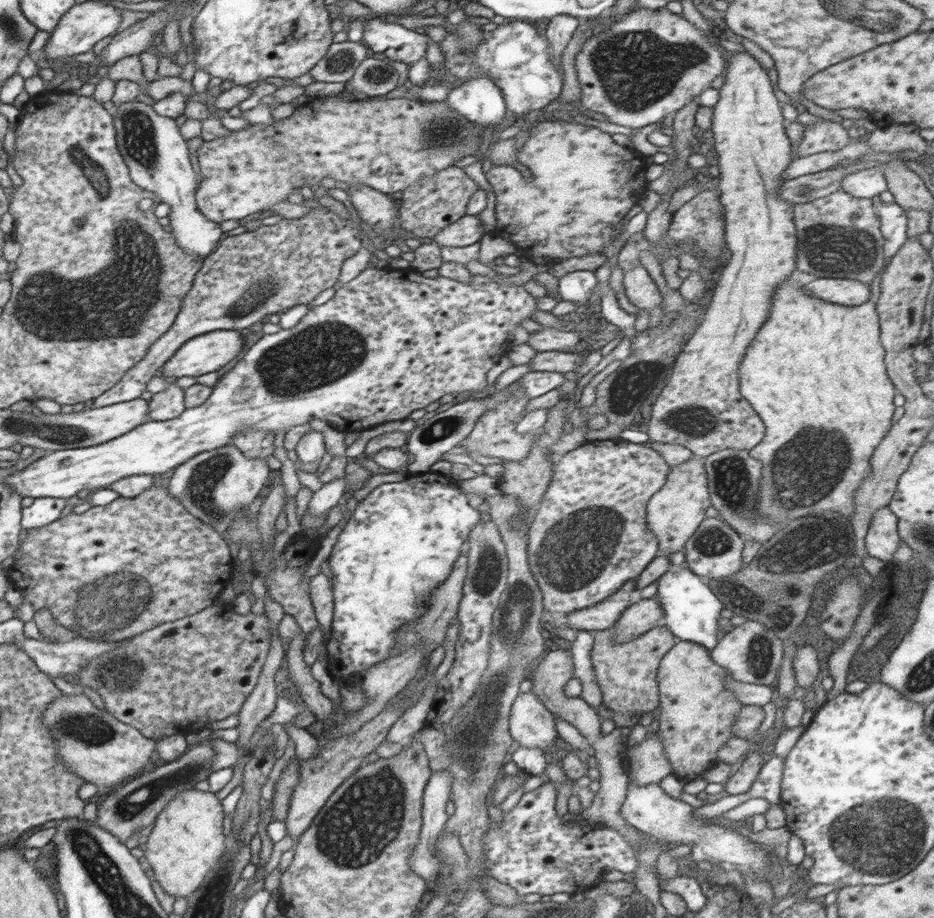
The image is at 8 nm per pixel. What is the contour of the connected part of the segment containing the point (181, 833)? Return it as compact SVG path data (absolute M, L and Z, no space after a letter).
M191 788L172 797L156 817L155 827L147 836L145 858L152 866L154 878L162 890L175 898L190 898L224 854L222 804L216 794Z

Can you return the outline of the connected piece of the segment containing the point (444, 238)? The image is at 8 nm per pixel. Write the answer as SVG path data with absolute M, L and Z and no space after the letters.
M464 215L456 222L444 227L432 239L432 242L440 248L443 246L464 247L479 242L485 234L478 215Z

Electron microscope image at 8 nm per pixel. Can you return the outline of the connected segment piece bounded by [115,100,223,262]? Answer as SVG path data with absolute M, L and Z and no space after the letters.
M126 102L115 108L115 124L119 139L119 148L130 166L131 180L140 188L160 196L161 202L170 206L167 218L173 235L189 255L196 255L202 262L216 251L222 242L220 223L208 220L204 216L194 196L196 174L190 162L190 154L186 148L186 140L180 136L178 124L172 118L158 116L153 106L142 102Z

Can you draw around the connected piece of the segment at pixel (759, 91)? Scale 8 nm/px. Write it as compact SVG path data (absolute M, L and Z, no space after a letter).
M748 52L733 53L730 57L730 61L727 62L725 84L720 88L718 103L713 107L713 120L711 123L711 131L713 132L713 146L709 149L718 157L717 169L714 170L713 186L720 193L720 202L724 205L725 213L725 241L727 247L732 251L730 261L725 265L718 280L714 281L713 294L710 298L710 304L704 314L703 322L690 336L687 342L683 343L682 353L678 354L676 361L673 365L673 371L667 379L666 385L663 387L659 398L653 404L651 409L651 419L647 427L647 434L649 440L653 442L659 442L660 444L678 444L689 448L694 455L698 457L707 457L721 450L728 448L736 450L752 450L760 441L765 437L765 424L758 416L758 413L752 408L751 404L741 395L739 391L739 366L744 358L748 345L752 342L752 339L758 334L764 322L768 319L768 313L771 307L773 294L776 289L783 284L783 282L791 276L791 274L797 268L797 228L795 227L793 217L793 203L780 199L779 190L782 184L786 182L782 180L784 171L788 169L789 164L793 161L792 149L790 145L790 139L785 133L786 121L782 116L782 105L779 104L778 98L776 98L774 90L772 88L768 72L762 67L762 63L756 61L755 57L752 57Z

